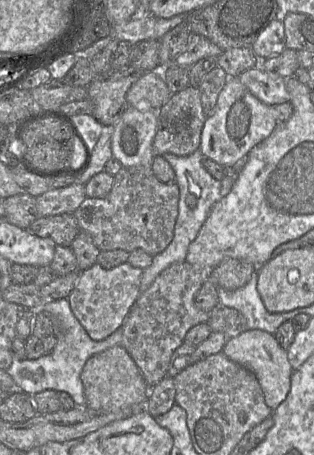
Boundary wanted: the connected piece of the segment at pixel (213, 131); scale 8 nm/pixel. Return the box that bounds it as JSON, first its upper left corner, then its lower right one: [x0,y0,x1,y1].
[200,77,277,166]

